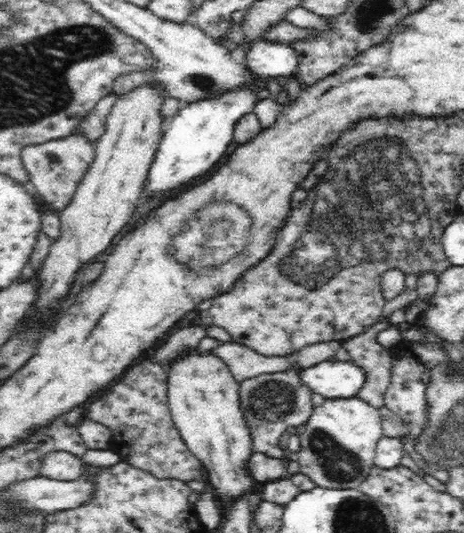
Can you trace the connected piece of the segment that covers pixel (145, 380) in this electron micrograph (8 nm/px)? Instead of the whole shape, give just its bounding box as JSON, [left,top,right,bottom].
[86,360,203,482]

